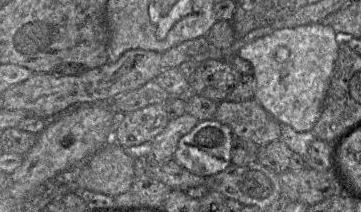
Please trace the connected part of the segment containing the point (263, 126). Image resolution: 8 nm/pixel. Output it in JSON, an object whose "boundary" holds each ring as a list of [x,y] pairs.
{"boundary":[[[254,98],[246,101],[223,100],[218,103],[214,118],[227,125],[235,136],[264,145],[280,139],[281,124]]]}

